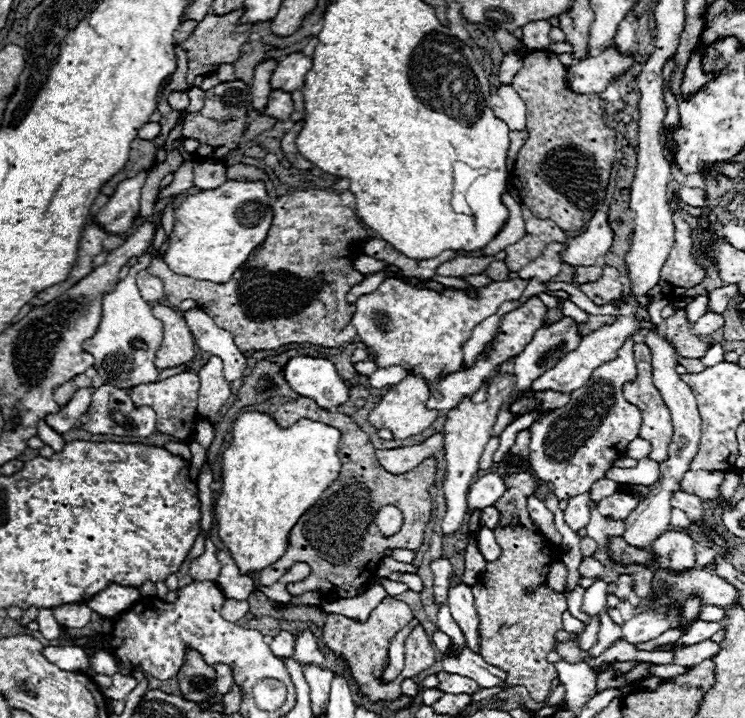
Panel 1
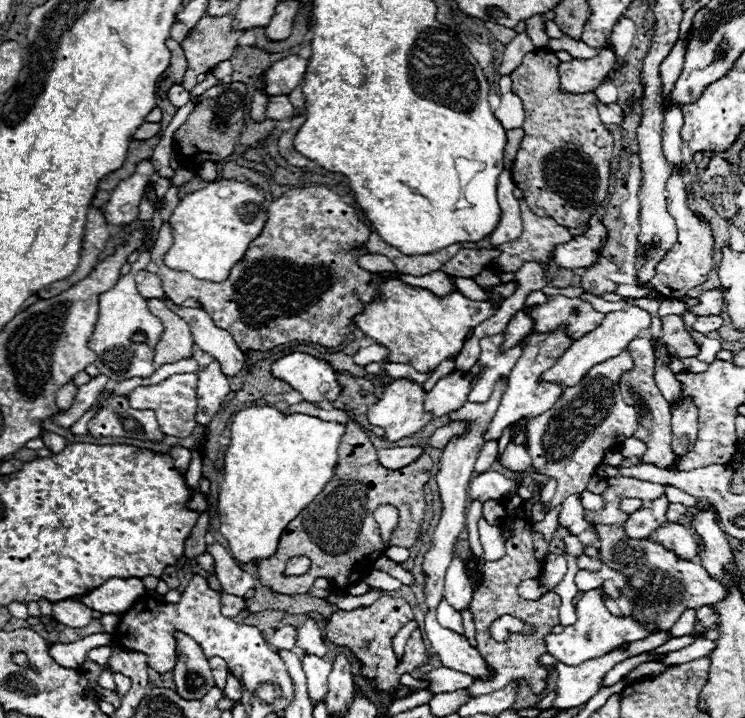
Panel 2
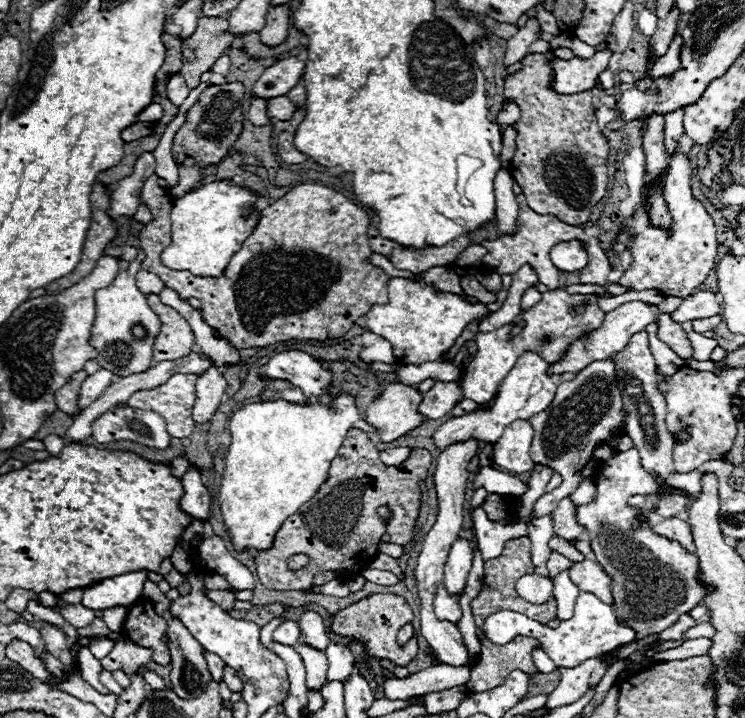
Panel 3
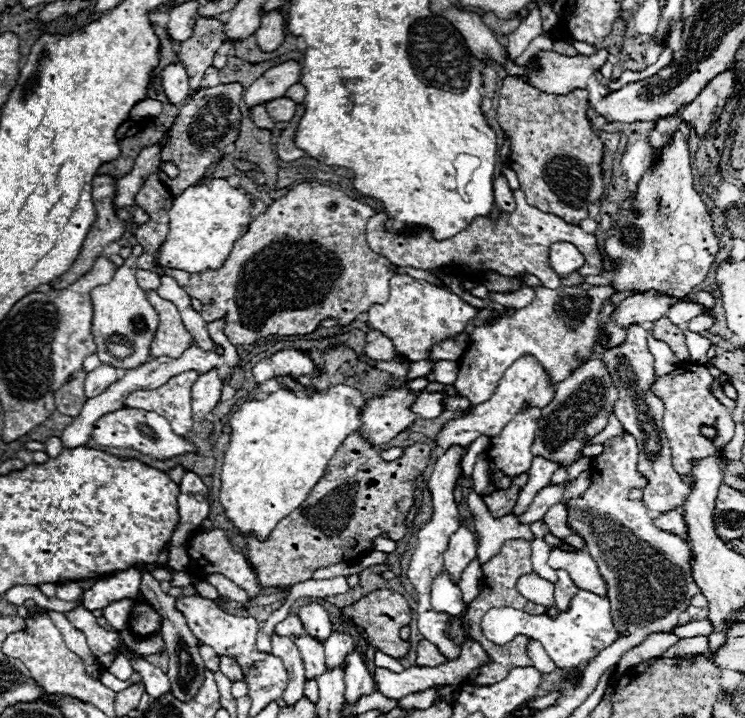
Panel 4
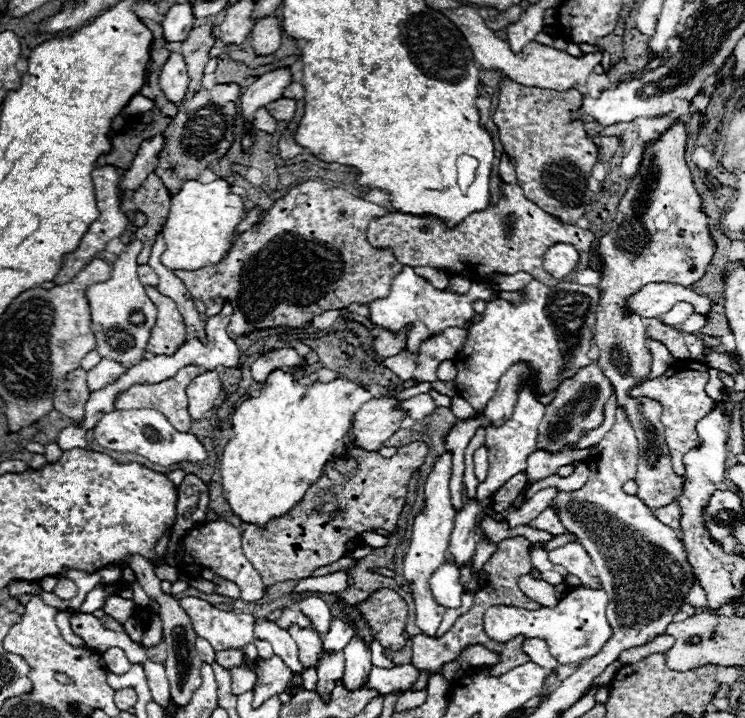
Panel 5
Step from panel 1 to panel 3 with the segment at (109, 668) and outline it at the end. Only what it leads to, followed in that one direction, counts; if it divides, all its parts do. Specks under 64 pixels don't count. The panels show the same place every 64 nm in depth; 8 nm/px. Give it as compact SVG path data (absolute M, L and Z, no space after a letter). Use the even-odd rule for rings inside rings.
M92 636L92 642L90 642L90 652L100 660L104 656L110 654L110 650L114 648L114 640L110 640L108 636Z

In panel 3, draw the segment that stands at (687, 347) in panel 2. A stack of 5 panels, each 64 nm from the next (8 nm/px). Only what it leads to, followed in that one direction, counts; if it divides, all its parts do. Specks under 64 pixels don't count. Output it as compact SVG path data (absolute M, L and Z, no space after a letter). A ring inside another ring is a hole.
M662 314L658 318L658 338L666 342L682 360L688 360L692 356L692 346L686 338L686 332L681 324L676 324L670 314Z

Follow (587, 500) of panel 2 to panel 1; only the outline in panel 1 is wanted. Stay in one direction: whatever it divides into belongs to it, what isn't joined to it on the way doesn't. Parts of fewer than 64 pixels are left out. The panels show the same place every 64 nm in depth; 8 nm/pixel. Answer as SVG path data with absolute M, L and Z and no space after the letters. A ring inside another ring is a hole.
M614 494L614 496L600 500L598 504L590 502L590 508L598 508L602 516L612 516L614 520L624 520L636 508L636 504L638 504L638 500L628 494Z

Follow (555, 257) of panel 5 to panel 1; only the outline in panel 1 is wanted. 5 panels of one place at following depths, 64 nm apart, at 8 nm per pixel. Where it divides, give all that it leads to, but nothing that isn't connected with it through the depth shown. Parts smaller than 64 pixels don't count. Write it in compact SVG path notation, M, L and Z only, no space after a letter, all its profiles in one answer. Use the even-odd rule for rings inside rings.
M598 210L592 220L586 224L586 232L582 236L572 238L566 248L560 252L560 260L570 266L592 266L600 264L596 260L604 256L614 240L614 232L606 222L606 212Z

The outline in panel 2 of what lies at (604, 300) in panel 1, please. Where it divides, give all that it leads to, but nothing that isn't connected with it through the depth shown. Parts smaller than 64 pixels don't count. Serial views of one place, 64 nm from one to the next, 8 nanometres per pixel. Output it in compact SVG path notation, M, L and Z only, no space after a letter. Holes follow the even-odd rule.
M598 254L596 264L592 264L590 268L584 270L582 274L582 288L594 296L602 296L604 292L614 292L616 284L612 280L608 280L610 272L618 272L616 264L612 264L610 260L606 260L602 254Z

